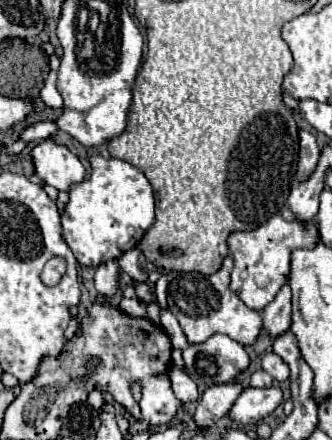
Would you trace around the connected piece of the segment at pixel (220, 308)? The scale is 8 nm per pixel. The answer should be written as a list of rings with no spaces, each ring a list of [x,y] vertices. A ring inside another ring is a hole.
[[[225,258],[219,272],[211,276],[203,276],[199,272],[181,272],[169,282],[169,310],[177,316],[183,334],[189,344],[205,342],[205,338],[213,334],[227,334],[239,344],[253,344],[261,334],[261,314],[257,310],[249,310],[237,294],[229,290],[233,262]]]

